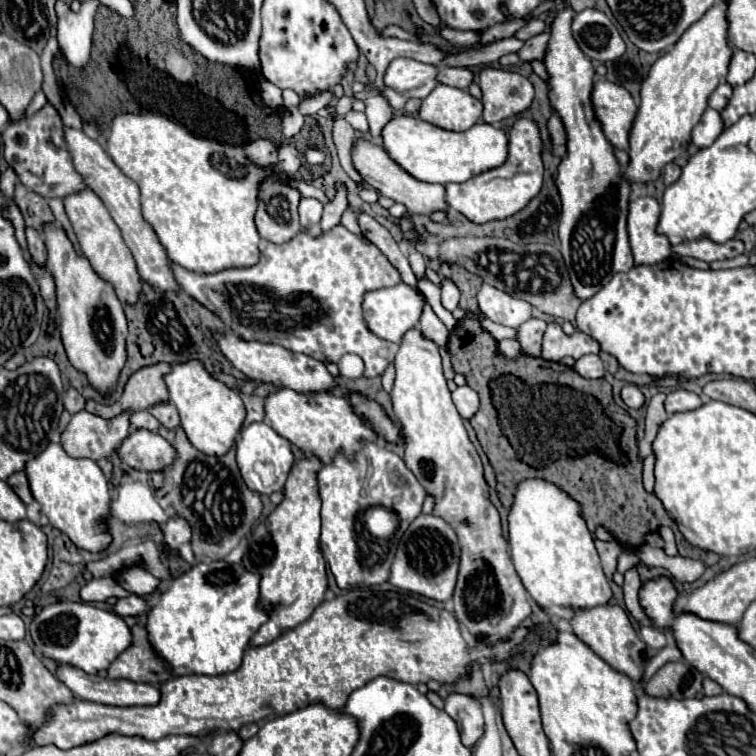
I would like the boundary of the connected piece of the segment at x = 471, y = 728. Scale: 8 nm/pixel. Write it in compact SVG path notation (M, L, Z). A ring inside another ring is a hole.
M451 693L445 699L445 711L455 719L463 745L471 749L481 739L485 727L481 699L463 693Z

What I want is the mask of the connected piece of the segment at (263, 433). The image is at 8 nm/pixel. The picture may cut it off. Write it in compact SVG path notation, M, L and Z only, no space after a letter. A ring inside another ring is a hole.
M261 421L261 423L251 423L249 427L245 427L241 431L241 437L237 441L237 465L241 469L241 477L245 479L247 487L261 493L261 495L271 495L273 491L283 491L283 485L285 485L285 479L287 479L287 473L293 465L293 453L291 453L291 443L287 439L283 439L281 435L277 435L269 423ZM257 461L263 461L263 463L271 463L275 465L273 469L273 475L275 475L275 483L273 485L265 485L261 481L261 477L257 475L255 471L255 463Z

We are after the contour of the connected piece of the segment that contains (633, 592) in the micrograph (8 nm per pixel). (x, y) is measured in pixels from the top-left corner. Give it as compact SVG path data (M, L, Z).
M631 569L625 573L625 583L623 583L623 591L625 591L625 605L627 611L643 625L651 625L649 619L645 617L645 613L641 611L639 605L639 589L641 589L641 581L639 581L639 573L637 569Z

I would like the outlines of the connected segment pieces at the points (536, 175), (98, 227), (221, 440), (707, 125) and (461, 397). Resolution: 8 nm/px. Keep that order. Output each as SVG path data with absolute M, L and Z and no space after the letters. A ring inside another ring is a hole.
M517 119L515 125L507 131L509 137L509 155L507 161L495 169L489 169L463 185L449 183L445 189L445 201L451 209L463 213L473 223L487 223L493 219L507 219L519 213L543 185L543 141L539 135L539 125L535 119Z
M81 189L77 193L71 193L71 195L63 197L63 205L65 205L67 217L73 225L73 231L77 235L79 247L81 247L83 255L89 259L89 263L93 265L93 269L105 281L109 281L115 287L117 297L121 301L135 303L137 297L139 297L139 291L141 291L141 281L139 281L139 273L137 273L137 267L135 267L135 259L133 259L131 251L127 249L123 237L121 237L121 231L115 225L115 221L111 219L103 201L91 189Z
M189 359L189 361L173 361L169 363L171 371L163 377L169 401L177 407L181 417L181 427L185 429L189 441L203 451L205 455L223 455L233 445L241 423L245 419L245 407L235 389L229 389L225 383L215 379L203 361Z
M705 109L701 121L693 127L693 133L691 133L691 141L693 145L697 147L709 147L713 145L713 141L721 135L723 131L723 123L721 123L721 115L715 111L715 109Z
M467 385L457 387L451 394L457 411L465 419L471 419L477 413L477 409L479 409L479 397L477 397L477 393L471 387L467 387Z

